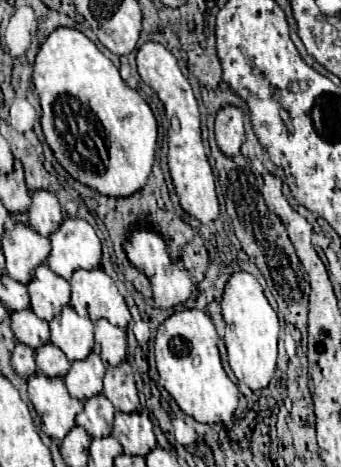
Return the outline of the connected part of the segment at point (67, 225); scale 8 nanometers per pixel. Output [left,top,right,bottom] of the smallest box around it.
[48,219,102,279]

